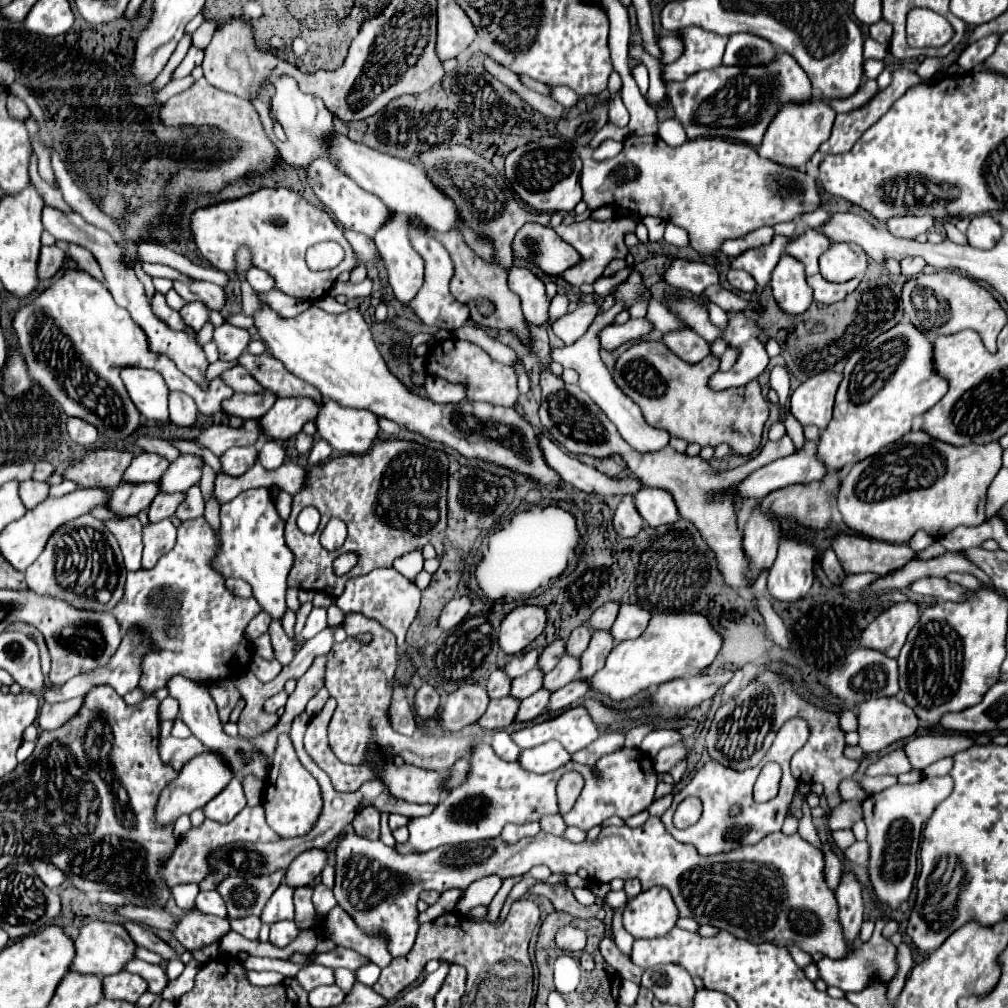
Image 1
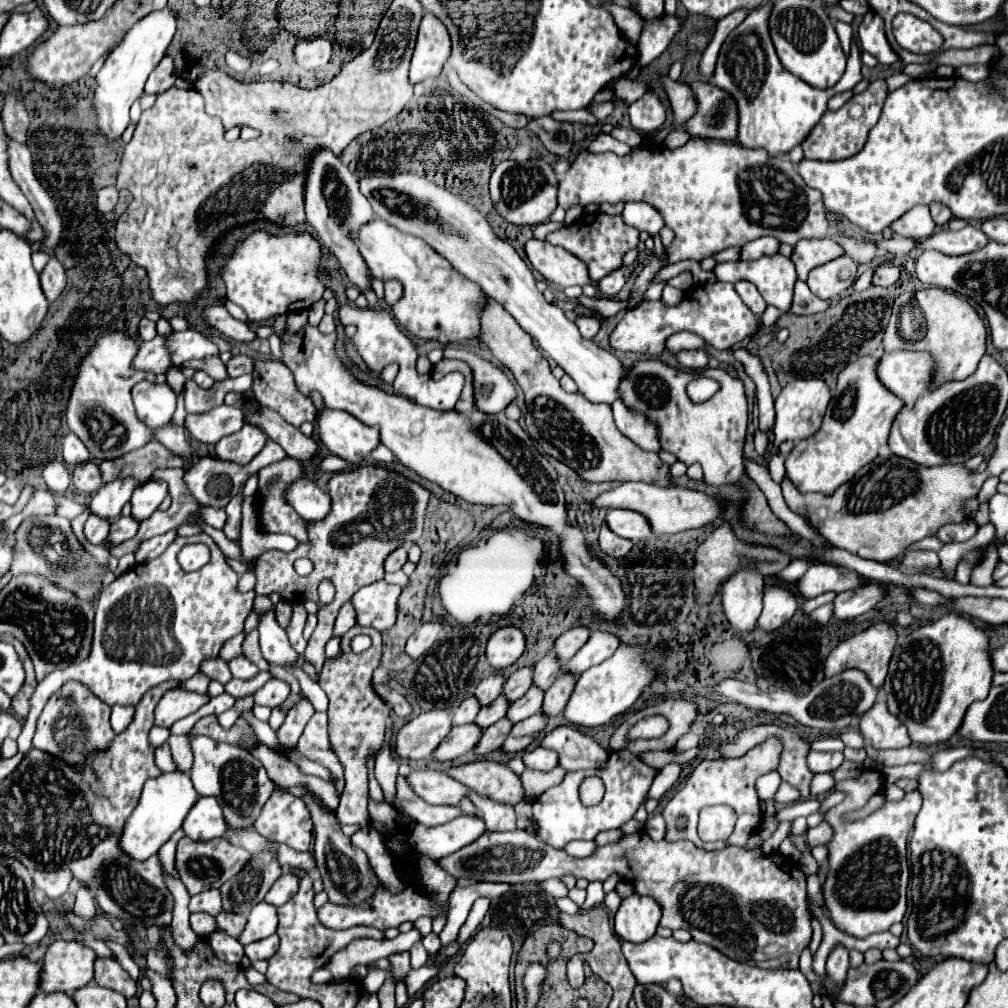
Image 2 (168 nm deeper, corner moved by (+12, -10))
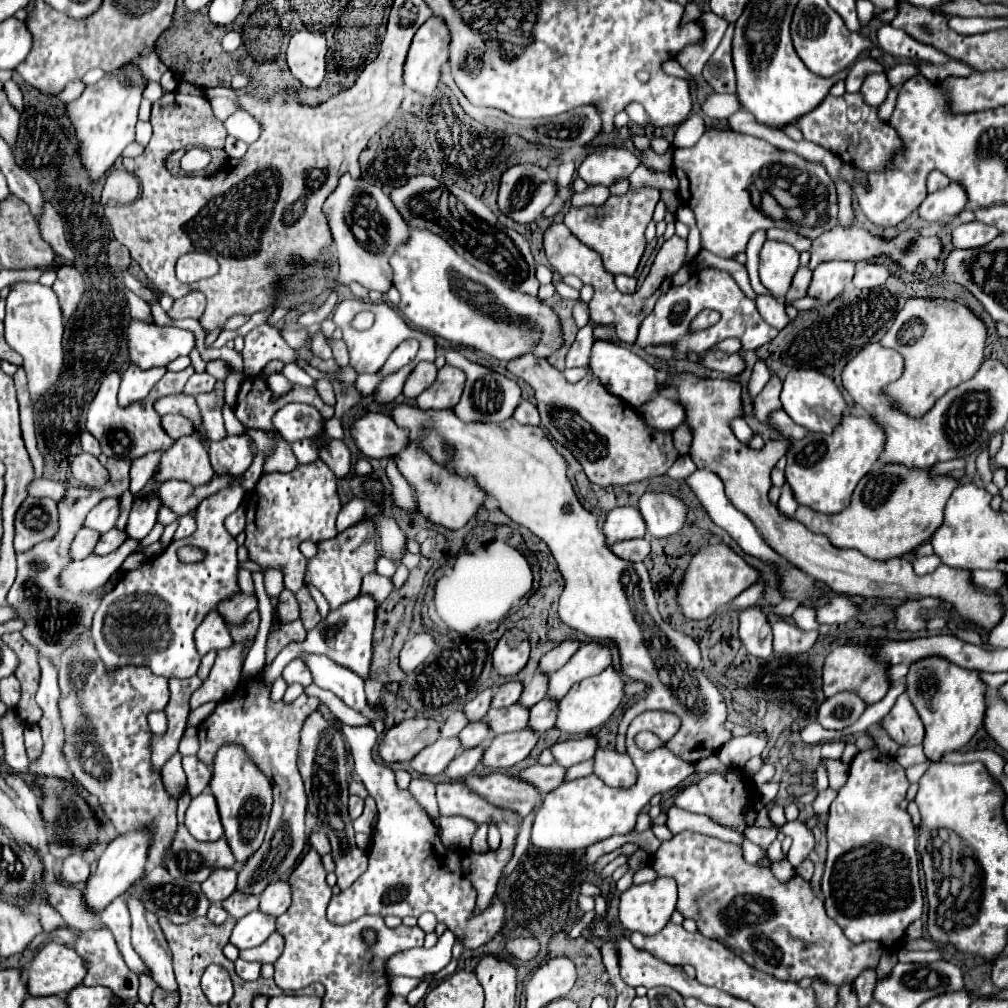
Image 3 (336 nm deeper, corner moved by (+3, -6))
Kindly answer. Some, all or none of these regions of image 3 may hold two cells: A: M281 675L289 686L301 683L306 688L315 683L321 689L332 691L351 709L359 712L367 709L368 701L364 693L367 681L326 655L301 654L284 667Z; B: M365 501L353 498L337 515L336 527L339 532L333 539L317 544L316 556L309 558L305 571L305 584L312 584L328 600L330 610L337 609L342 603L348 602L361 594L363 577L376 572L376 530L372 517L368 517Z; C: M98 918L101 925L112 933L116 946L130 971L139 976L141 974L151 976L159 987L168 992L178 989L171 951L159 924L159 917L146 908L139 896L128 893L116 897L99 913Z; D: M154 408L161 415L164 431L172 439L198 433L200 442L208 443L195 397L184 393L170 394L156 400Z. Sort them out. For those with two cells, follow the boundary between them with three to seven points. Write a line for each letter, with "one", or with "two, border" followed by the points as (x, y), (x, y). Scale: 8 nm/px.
A: two, border (298, 658), (305, 662), (313, 682)
B: two, border (368, 517), (353, 525), (339, 532)
C: two, border (128, 894), (126, 896), (126, 906), (130, 917), (130, 942), (151, 975)
D: two, border (161, 416), (168, 413), (182, 414), (194, 425), (197, 432)

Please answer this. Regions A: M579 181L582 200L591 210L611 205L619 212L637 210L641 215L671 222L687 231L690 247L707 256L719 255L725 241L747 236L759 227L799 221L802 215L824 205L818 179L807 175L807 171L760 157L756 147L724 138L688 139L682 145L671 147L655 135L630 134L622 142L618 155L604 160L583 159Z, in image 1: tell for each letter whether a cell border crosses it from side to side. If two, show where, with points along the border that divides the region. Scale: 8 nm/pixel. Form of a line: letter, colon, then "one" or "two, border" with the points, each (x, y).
A: one

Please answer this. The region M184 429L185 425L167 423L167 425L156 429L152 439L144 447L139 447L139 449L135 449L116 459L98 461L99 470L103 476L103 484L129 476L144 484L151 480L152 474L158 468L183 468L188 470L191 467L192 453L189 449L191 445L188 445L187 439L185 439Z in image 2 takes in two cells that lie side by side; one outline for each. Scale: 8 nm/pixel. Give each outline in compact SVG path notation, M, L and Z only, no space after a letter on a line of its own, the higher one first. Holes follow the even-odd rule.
M167 423L163 427L156 429L153 433L153 437L157 438L157 441L167 447L167 450L172 451L172 454L177 454L184 458L184 470L188 470L191 467L190 460L192 459L192 453L185 439L184 433L185 425L175 425L173 423Z
M152 437L144 447L110 460L98 461L103 484L123 477L134 478L141 484L147 483L158 468L182 468L184 458L167 450L157 438Z

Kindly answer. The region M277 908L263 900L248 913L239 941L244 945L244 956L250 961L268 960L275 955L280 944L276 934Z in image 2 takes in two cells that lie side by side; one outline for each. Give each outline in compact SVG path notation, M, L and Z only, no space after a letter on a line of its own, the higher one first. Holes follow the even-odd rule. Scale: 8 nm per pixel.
M263 900L248 913L244 930L239 941L244 946L276 934L278 927L277 908Z
M273 934L270 937L244 946L244 956L247 956L252 962L271 959L275 955L279 944L279 937L277 934Z

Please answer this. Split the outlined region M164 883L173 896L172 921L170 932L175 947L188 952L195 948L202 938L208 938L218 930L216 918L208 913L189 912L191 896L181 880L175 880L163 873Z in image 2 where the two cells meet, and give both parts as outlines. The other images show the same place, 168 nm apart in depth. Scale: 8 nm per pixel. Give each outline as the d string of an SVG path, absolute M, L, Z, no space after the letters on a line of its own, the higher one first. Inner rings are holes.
M164 873L163 878L174 901L172 921L169 926L173 943L181 951L188 952L202 940L190 926L190 916L192 914L189 912L188 904L191 896L189 896L189 892L181 880L170 878L170 876L166 876Z
M192 913L190 916L191 929L201 938L208 938L211 933L218 930L216 918L208 913Z

